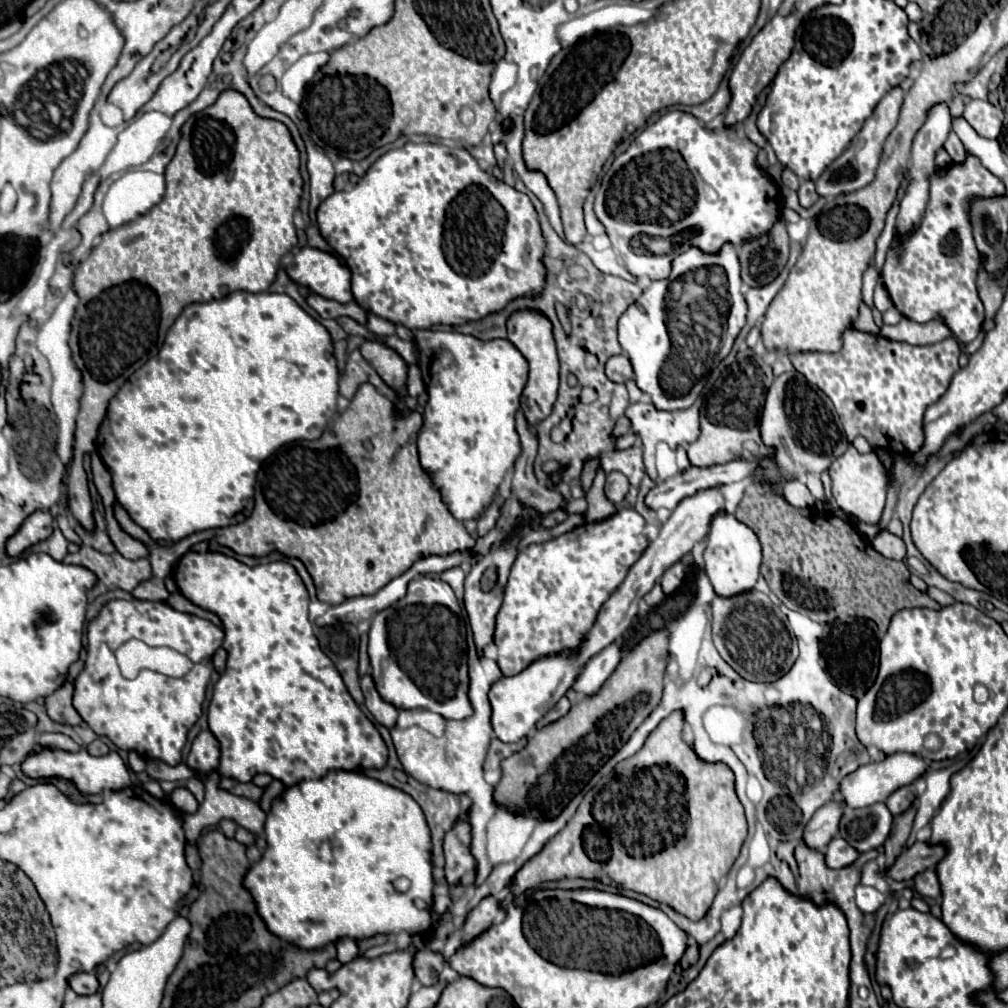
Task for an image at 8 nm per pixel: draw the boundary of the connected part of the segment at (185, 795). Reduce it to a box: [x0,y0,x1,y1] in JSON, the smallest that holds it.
[170,789,198,813]

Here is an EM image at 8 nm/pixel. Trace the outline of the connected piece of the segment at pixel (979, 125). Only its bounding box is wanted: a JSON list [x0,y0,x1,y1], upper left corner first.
[964,99,1004,139]

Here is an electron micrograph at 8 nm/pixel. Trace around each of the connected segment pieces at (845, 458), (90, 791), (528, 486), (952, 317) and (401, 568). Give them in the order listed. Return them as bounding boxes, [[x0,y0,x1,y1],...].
[[830,445,888,523],[20,747,132,795],[512,413,564,513],[882,153,1006,341],[214,383,476,605]]

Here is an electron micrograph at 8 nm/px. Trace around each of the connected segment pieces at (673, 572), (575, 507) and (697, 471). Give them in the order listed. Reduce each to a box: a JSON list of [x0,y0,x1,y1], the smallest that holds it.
[[660,561,686,595],[563,498,587,516],[644,459,760,511]]

